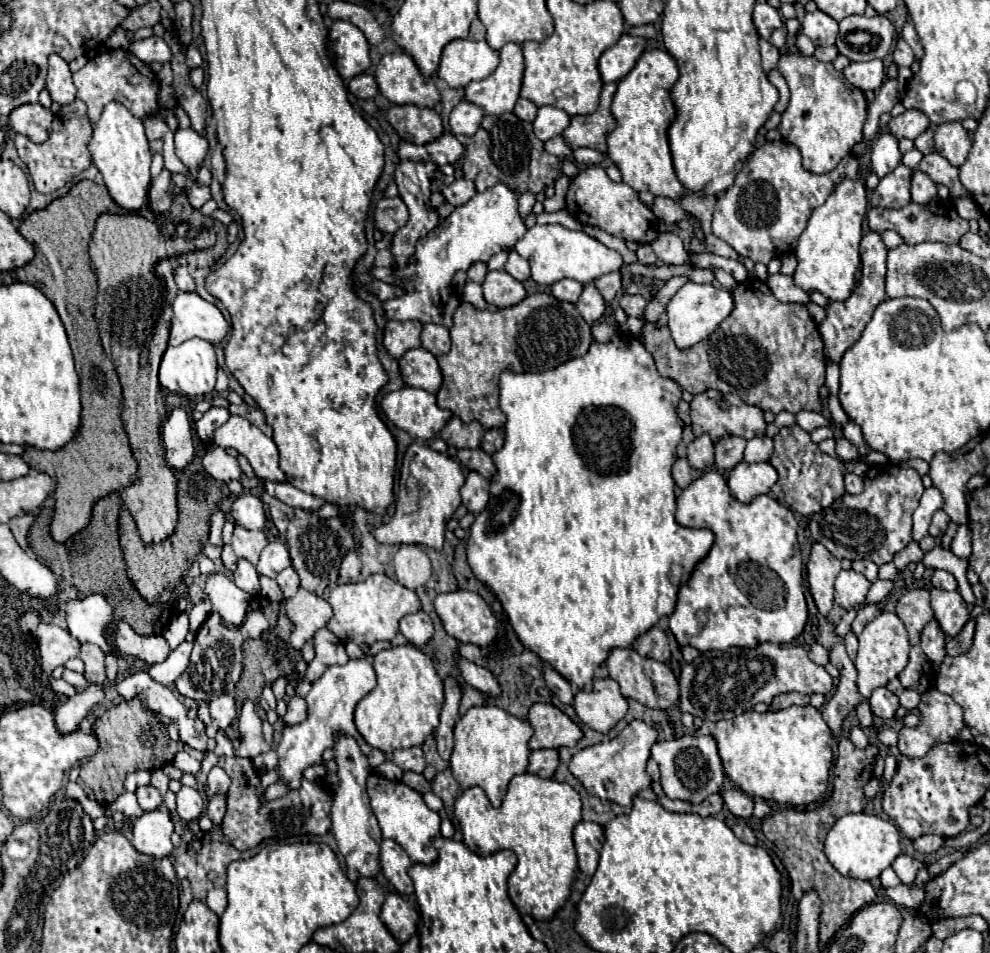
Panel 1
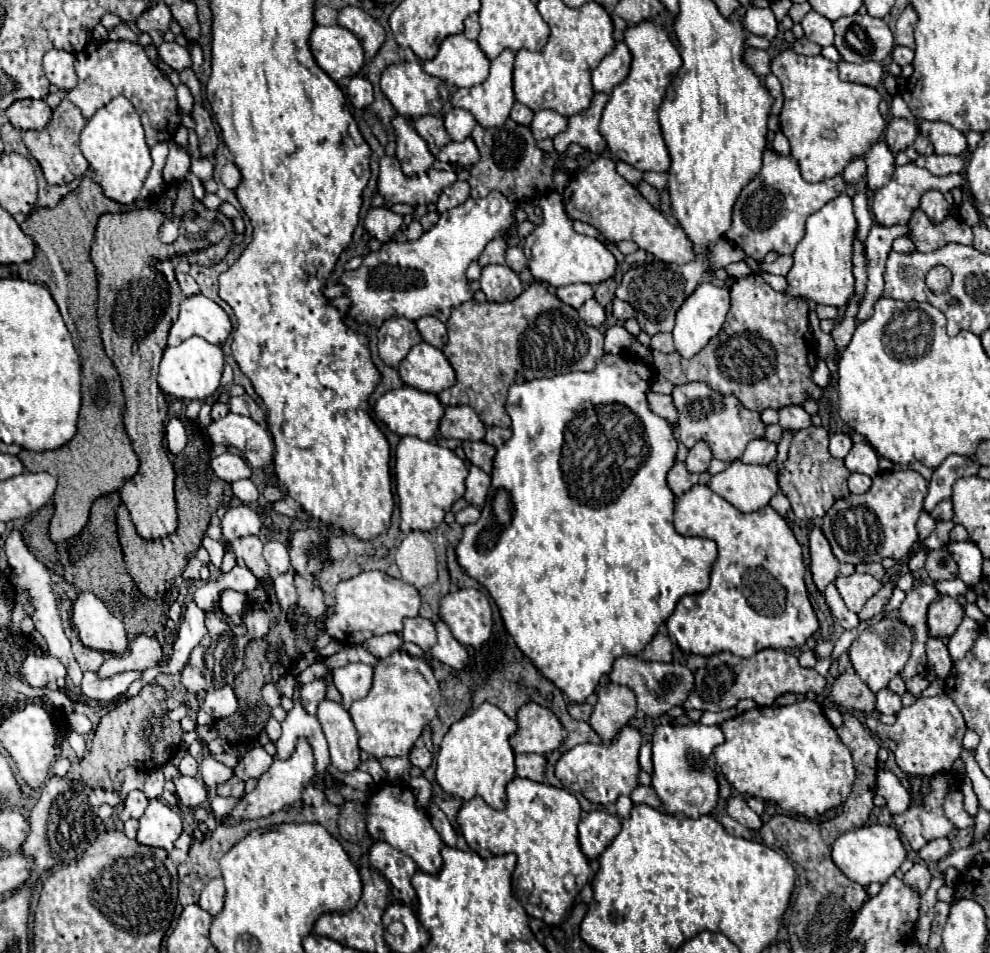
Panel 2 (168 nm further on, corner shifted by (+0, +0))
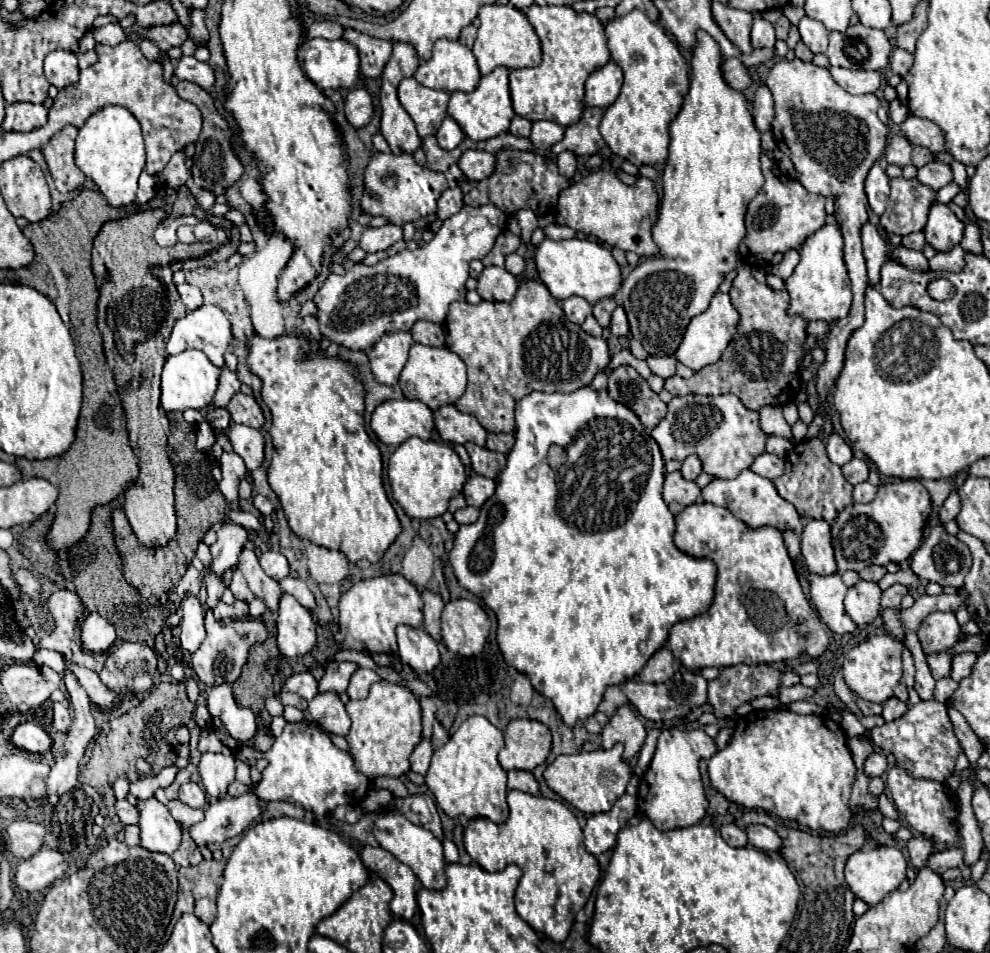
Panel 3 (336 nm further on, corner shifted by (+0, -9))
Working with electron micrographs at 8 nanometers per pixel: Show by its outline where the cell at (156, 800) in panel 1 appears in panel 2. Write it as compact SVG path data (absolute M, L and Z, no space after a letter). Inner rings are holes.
M130 791L124 799L124 811L120 813L122 821L128 819L140 819L144 815L144 809L148 807L148 799L142 791Z

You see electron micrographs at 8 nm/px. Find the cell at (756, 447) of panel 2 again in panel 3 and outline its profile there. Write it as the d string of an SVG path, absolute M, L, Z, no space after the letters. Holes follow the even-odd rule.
M764 452L764 454L760 454L760 456L752 462L750 470L756 472L758 476L768 478L768 480L776 480L776 478L782 476L782 472L784 472L784 460L778 458L778 456L774 456L774 454L766 454L766 452Z

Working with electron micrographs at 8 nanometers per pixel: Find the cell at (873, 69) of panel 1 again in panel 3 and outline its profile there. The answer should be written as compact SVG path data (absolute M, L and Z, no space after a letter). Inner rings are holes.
M830 68L832 78L848 92L848 94L868 94L876 92L882 84L880 72L866 70L846 70L846 68Z

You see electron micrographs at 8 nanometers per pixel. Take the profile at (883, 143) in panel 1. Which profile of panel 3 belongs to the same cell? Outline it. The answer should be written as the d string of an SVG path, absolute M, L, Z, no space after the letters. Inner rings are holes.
M876 162L868 176L866 176L866 196L868 196L868 204L870 208L880 216L886 208L888 202L888 194L890 194L890 178L886 176L884 168Z

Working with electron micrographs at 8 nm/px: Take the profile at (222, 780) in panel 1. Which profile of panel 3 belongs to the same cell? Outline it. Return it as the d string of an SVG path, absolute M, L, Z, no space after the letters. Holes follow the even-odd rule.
M202 754L198 764L198 774L202 780L202 786L210 800L226 796L228 784L234 782L234 768L236 758L226 754Z

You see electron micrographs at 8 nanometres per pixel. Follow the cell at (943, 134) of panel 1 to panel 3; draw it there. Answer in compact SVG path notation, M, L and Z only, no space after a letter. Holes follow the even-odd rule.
M908 116L902 124L900 124L902 134L908 138L910 144L914 146L926 146L928 150L932 150L934 154L940 152L948 152L946 150L946 134L932 124L926 118L918 118L918 116Z

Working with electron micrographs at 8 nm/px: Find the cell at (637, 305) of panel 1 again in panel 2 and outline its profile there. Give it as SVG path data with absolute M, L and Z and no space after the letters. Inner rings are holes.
M614 299L614 301L612 301L612 315L614 315L618 321L626 321L626 319L634 317L634 309L630 307L630 303L620 301L620 299Z

